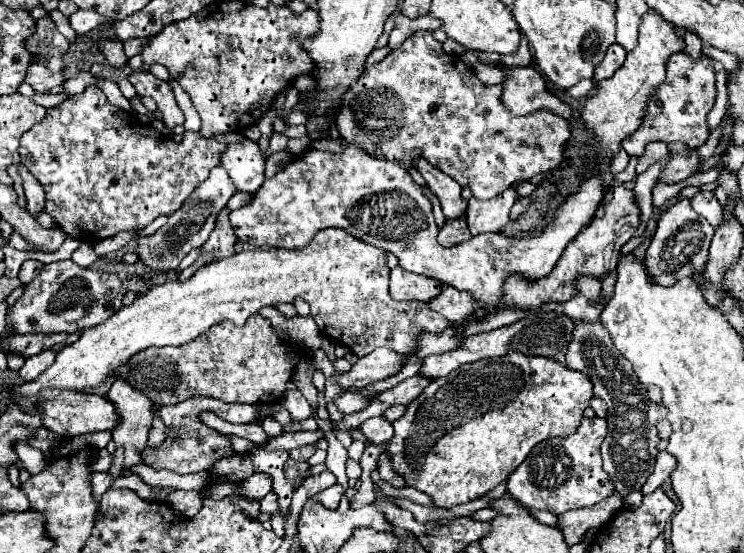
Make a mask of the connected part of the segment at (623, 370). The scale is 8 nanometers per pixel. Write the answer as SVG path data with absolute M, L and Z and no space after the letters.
M601 320L597 322L575 322L575 330L571 334L571 342L567 346L567 366L573 370L583 372L587 378L591 378L595 396L601 398L609 406L607 422L609 422L609 434L605 442L601 444L603 454L603 466L607 474L611 476L611 482L621 498L625 498L629 492L641 490L649 474L653 472L655 458L657 458L657 422L665 416L665 406L659 406L649 400L647 390L643 390L639 378L635 376L631 362L625 360Z

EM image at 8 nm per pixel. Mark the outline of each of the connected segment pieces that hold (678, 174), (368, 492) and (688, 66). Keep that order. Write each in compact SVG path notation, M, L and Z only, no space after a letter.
M689 150L689 156L671 156L667 166L659 172L657 182L675 184L697 174L697 170L699 170L699 156L695 150Z
M361 474L361 486L357 488L357 494L351 498L351 508L361 508L369 502L375 502L375 492L373 492L373 480L371 474Z
M685 52L673 54L673 58L667 62L667 78L659 86L657 94L653 94L653 102L649 102L649 114L645 116L645 124L641 124L641 130L635 130L629 138L625 138L625 142L621 142L623 148L629 156L643 156L649 142L669 144L681 140L691 148L699 148L709 138L707 114L715 104L715 96L717 86L713 60L707 56L693 60Z

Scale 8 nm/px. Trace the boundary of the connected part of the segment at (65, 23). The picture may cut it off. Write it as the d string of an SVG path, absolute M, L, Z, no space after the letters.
M58 9L48 14L55 22L57 29L65 36L70 43L76 43L79 39L77 33L71 28L69 18L59 12Z

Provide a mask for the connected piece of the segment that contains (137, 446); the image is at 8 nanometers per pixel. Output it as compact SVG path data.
M115 380L111 390L109 390L109 400L113 402L117 416L119 416L119 424L113 428L113 442L117 444L117 452L113 454L113 464L109 474L111 476L121 476L125 470L129 470L131 466L141 462L141 446L147 444L147 432L151 428L151 402L149 398L145 398L145 394L137 394L137 390L133 390L131 386L125 386L125 382Z

